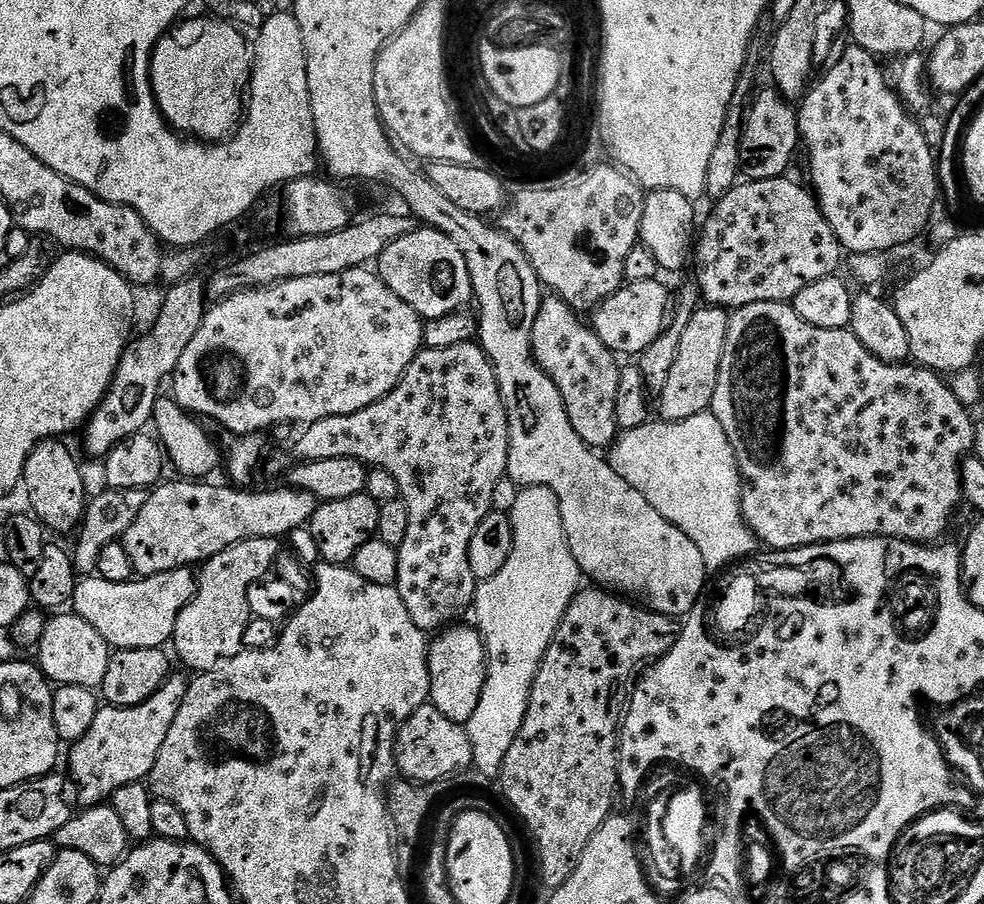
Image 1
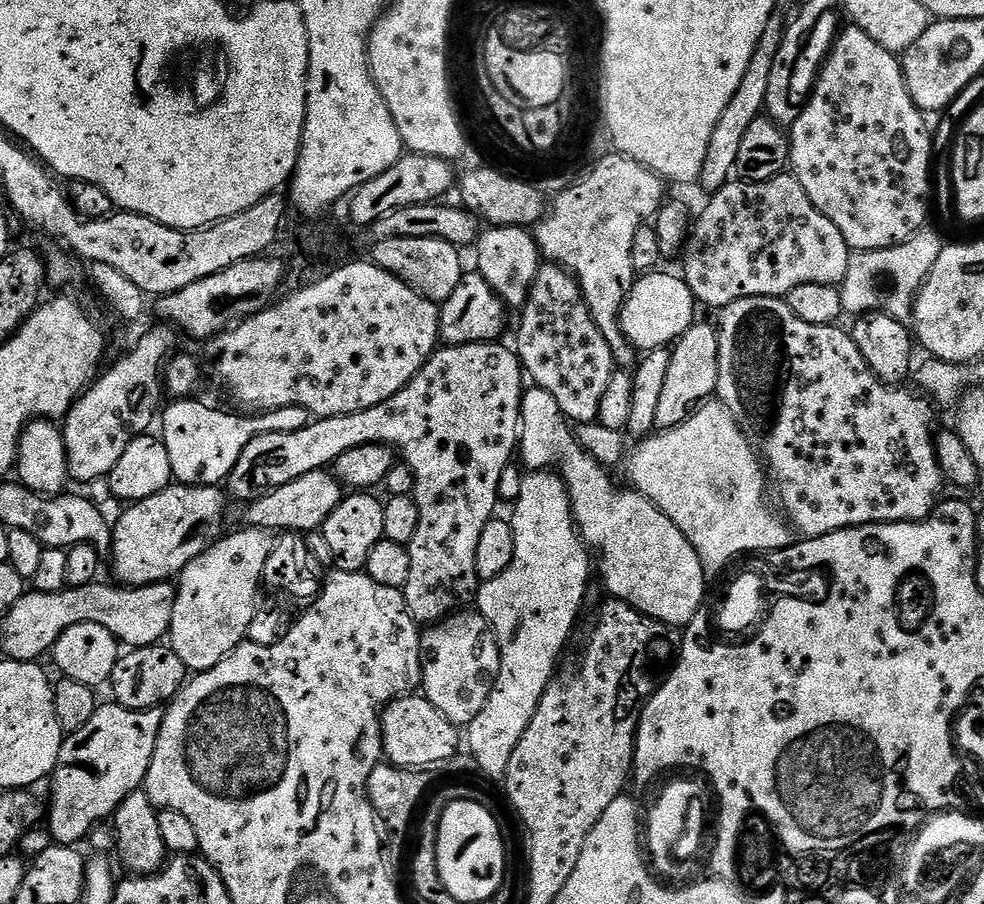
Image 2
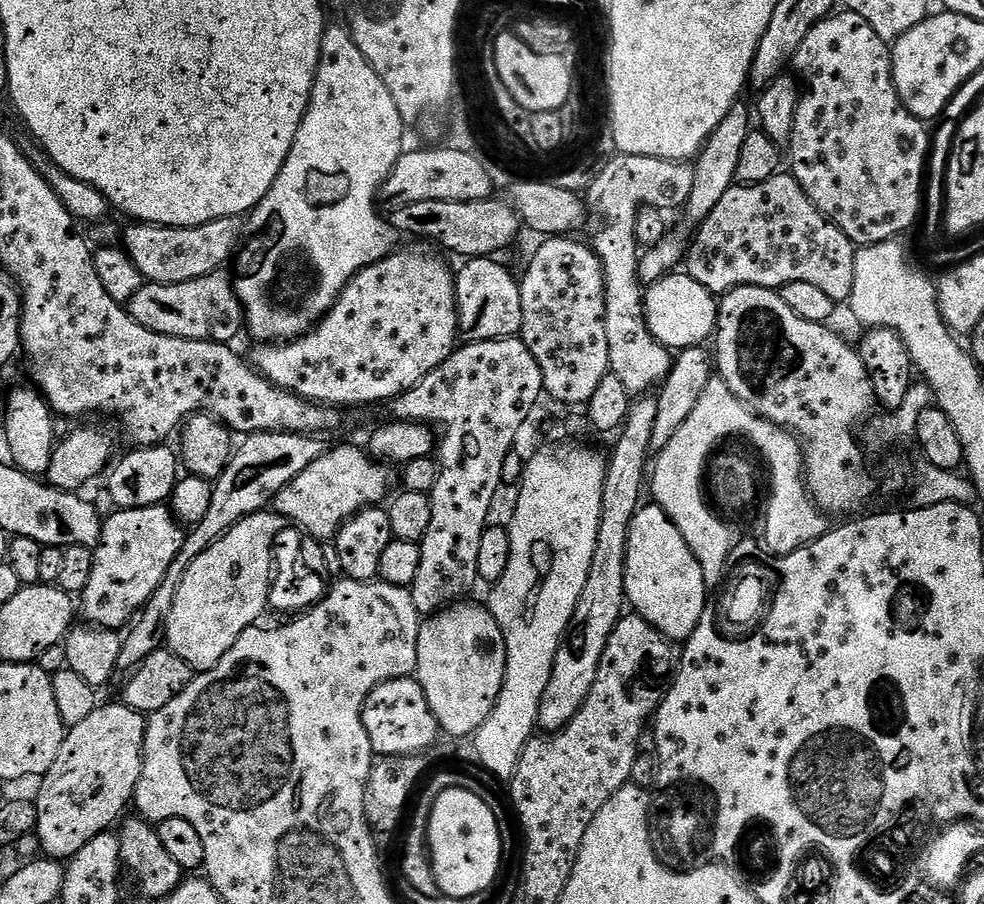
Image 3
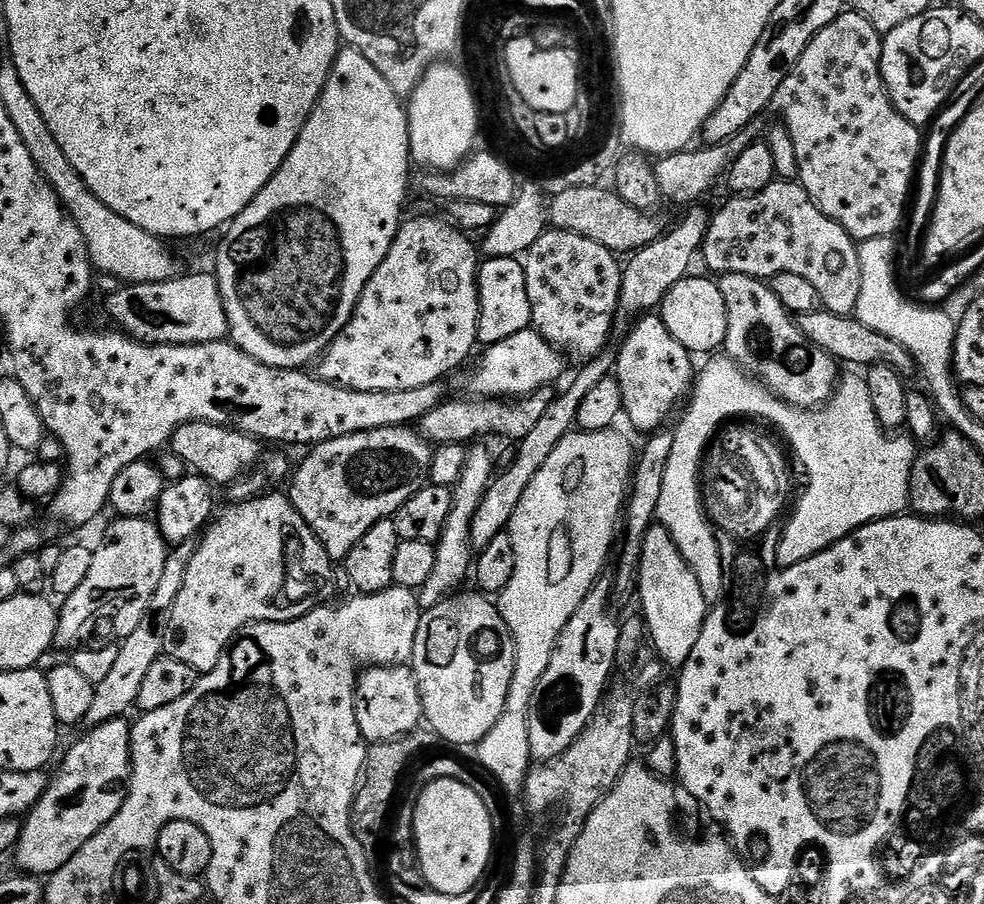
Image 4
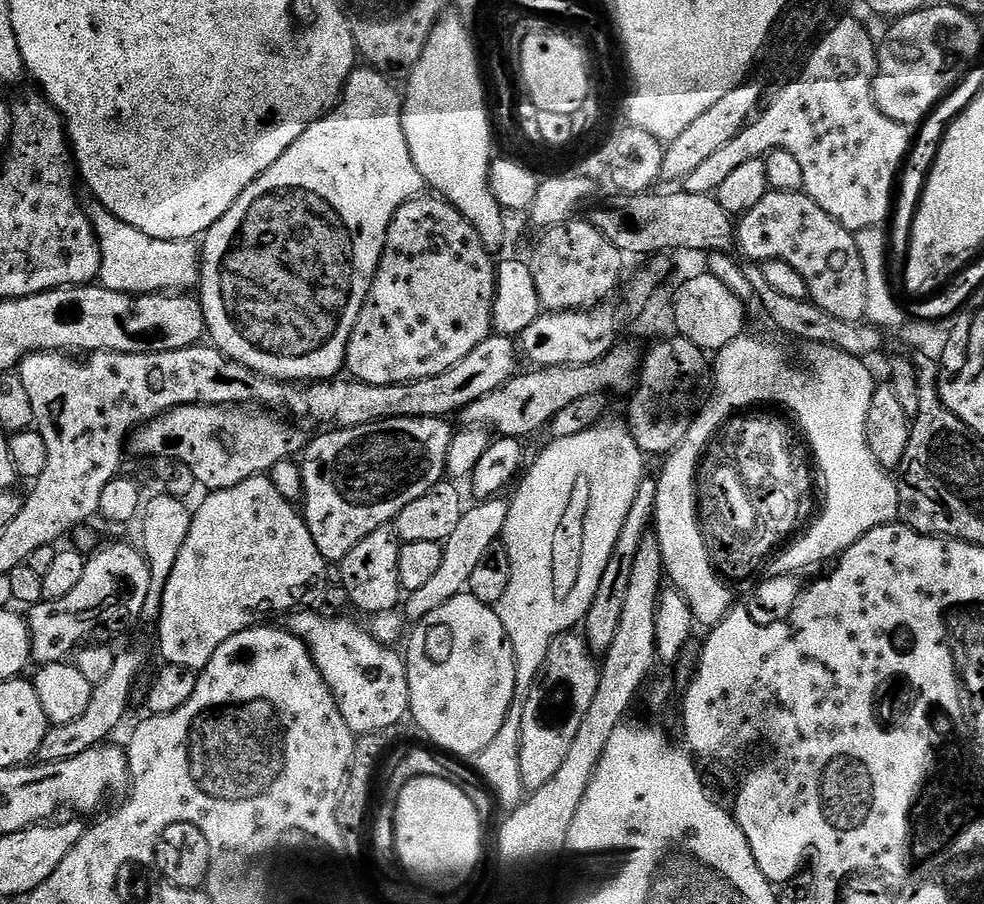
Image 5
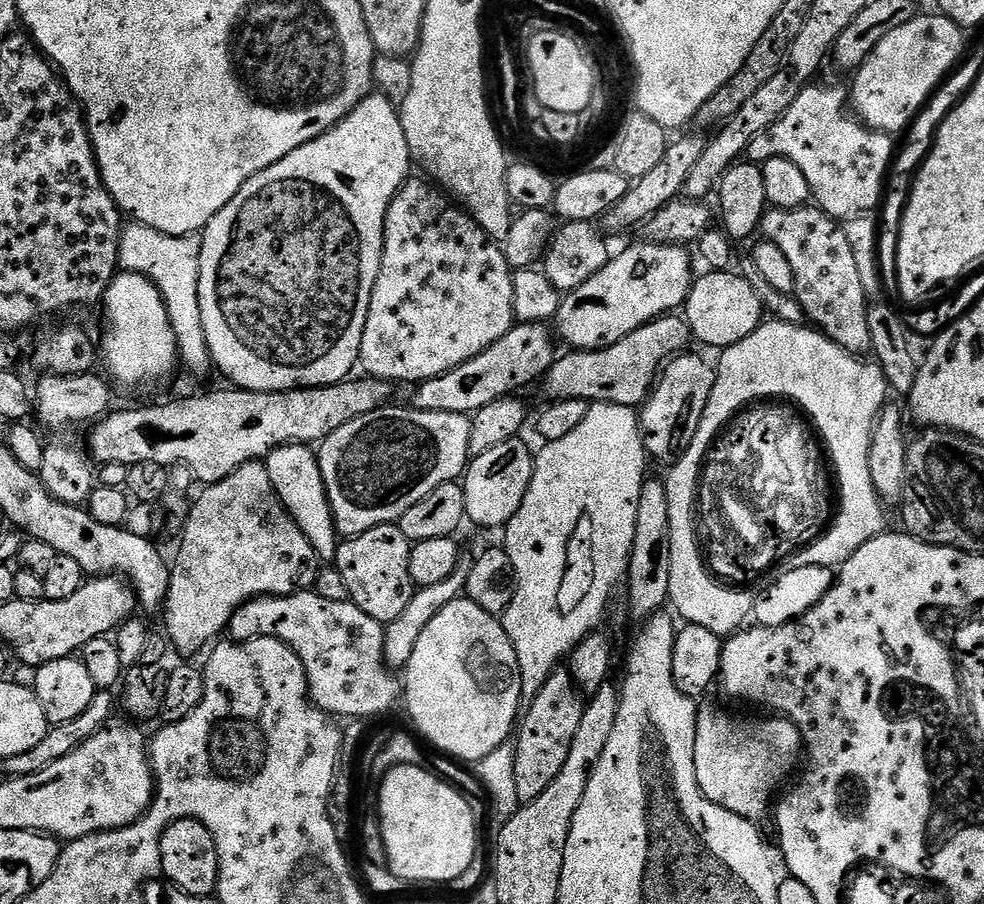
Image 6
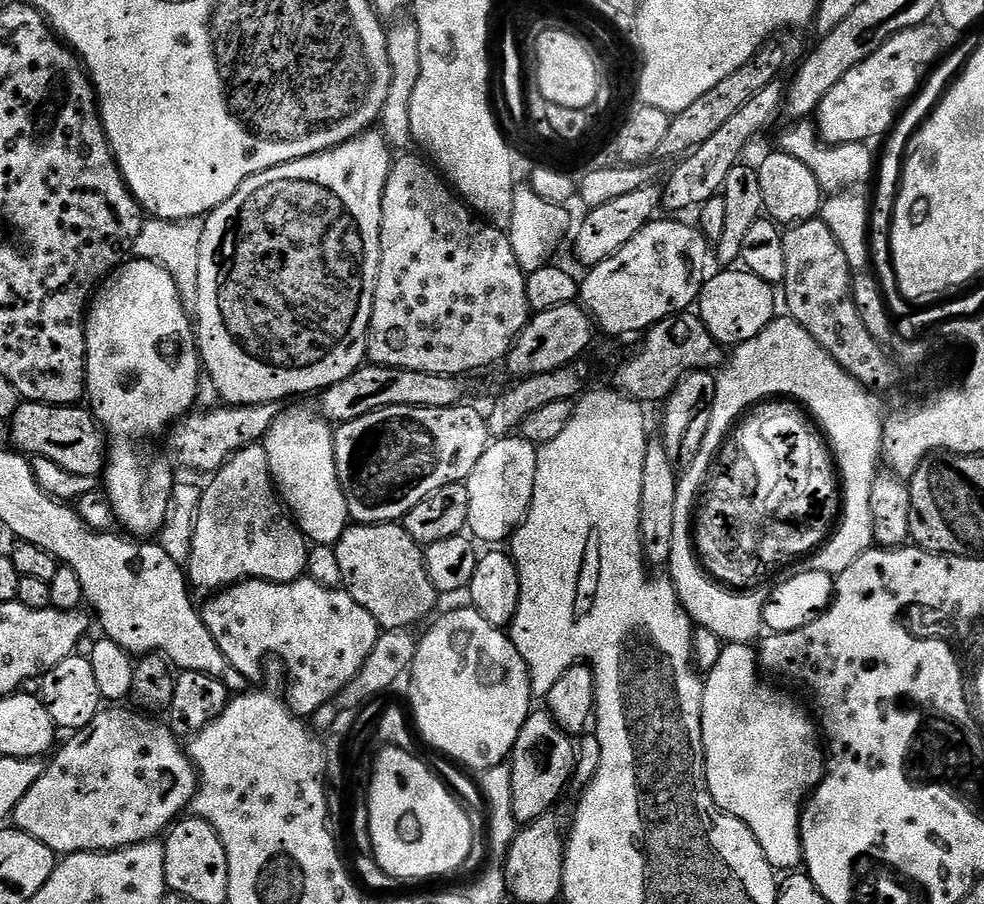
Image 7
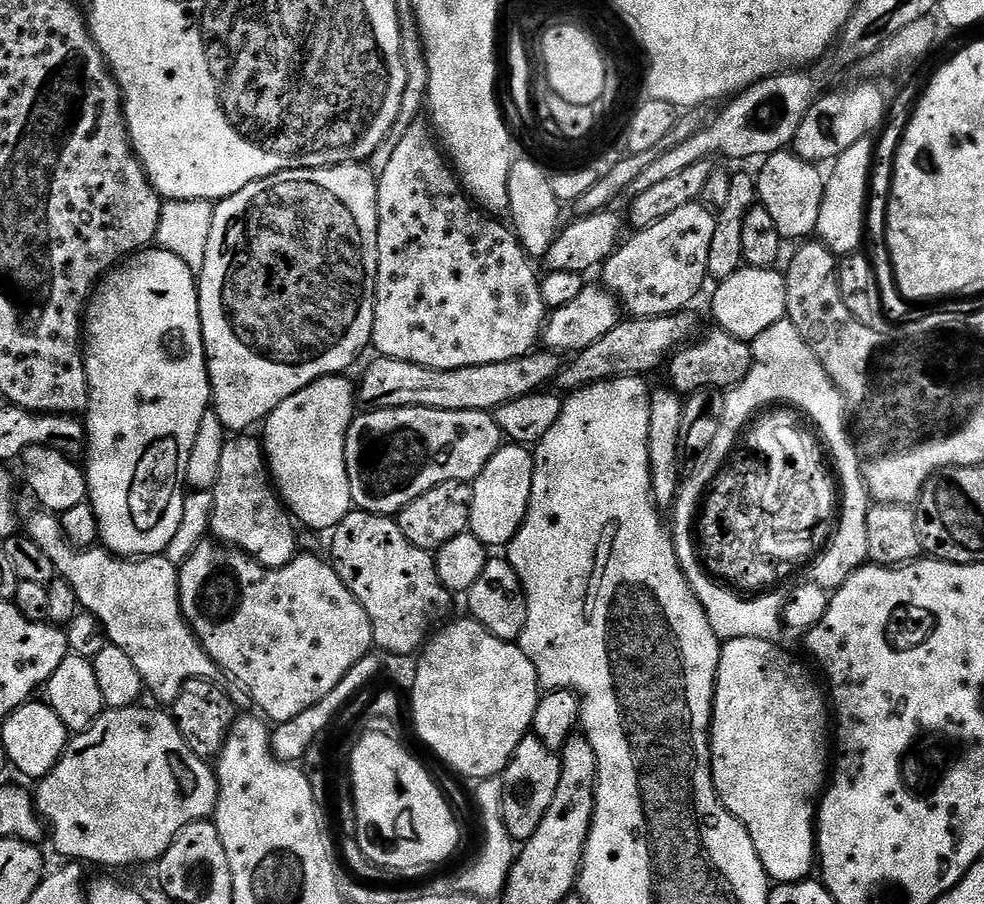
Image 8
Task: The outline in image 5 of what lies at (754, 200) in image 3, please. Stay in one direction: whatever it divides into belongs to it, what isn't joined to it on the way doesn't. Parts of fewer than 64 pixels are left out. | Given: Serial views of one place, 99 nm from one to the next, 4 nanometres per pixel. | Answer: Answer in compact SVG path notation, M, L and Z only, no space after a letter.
M769 190L762 198L762 202L758 202L758 206L754 206L749 212L739 217L734 228L734 244L737 249L740 247L741 257L748 256L744 258L751 258L756 262L781 260L786 262L786 266L794 266L794 270L798 270L798 274L802 274L806 282L812 303L826 310L826 314L832 314L834 318L850 324L859 324L865 319L866 270L858 254L856 237L853 233L846 231L837 220L830 218L830 214L826 214L826 210L818 206L818 202L809 198L807 192Z

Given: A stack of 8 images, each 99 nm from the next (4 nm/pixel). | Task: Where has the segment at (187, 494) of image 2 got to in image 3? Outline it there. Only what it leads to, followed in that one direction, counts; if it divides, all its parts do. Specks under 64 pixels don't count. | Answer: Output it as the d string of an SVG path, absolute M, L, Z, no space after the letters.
M164 504L121 508L113 513L101 526L101 538L92 553L94 570L90 574L90 586L79 597L78 608L84 611L89 625L120 630L147 604L154 590L158 590L170 570L170 562L182 550L186 532Z

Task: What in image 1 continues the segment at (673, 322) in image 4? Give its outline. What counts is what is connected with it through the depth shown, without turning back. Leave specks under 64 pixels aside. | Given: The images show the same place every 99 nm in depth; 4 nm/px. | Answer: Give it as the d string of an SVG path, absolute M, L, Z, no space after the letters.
M659 279L625 283L591 313L590 326L609 350L636 358L663 334L670 320L670 296L668 300L668 292L660 283Z

